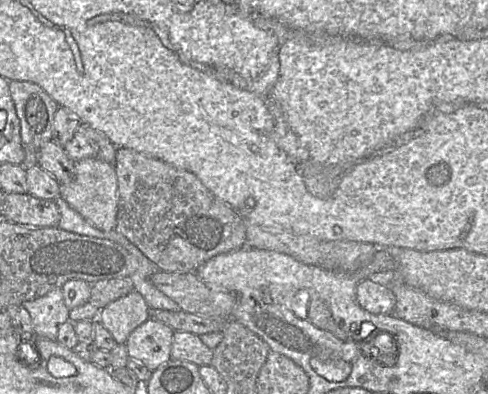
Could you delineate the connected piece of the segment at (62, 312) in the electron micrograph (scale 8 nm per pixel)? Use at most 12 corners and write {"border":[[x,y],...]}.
{"border":[[62,289],[22,306],[36,336],[57,341],[69,321]]}

